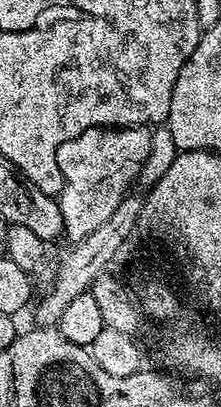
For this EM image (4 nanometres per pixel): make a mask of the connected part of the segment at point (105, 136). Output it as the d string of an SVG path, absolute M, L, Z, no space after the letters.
M147 126L105 129L91 127L78 137L58 145L56 160L64 178L59 200L64 222L64 235L79 241L94 233L118 209L124 196L129 194L136 174L144 167L152 151L152 135Z

